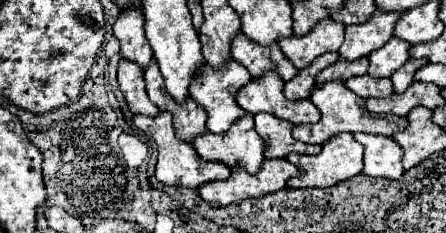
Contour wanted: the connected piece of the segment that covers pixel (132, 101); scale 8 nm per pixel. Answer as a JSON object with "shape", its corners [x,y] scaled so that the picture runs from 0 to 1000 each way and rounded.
{"shape":[[[269,262],[265,270],[265,356],[269,356],[269,391],[283,416],[283,442],[291,459],[291,476],[300,494],[332,494],[332,502],[350,502],[359,476],[336,442],[327,382],[323,382],[323,330],[318,330],[318,296],[309,296],[309,279],[296,279],[287,262]]]}

